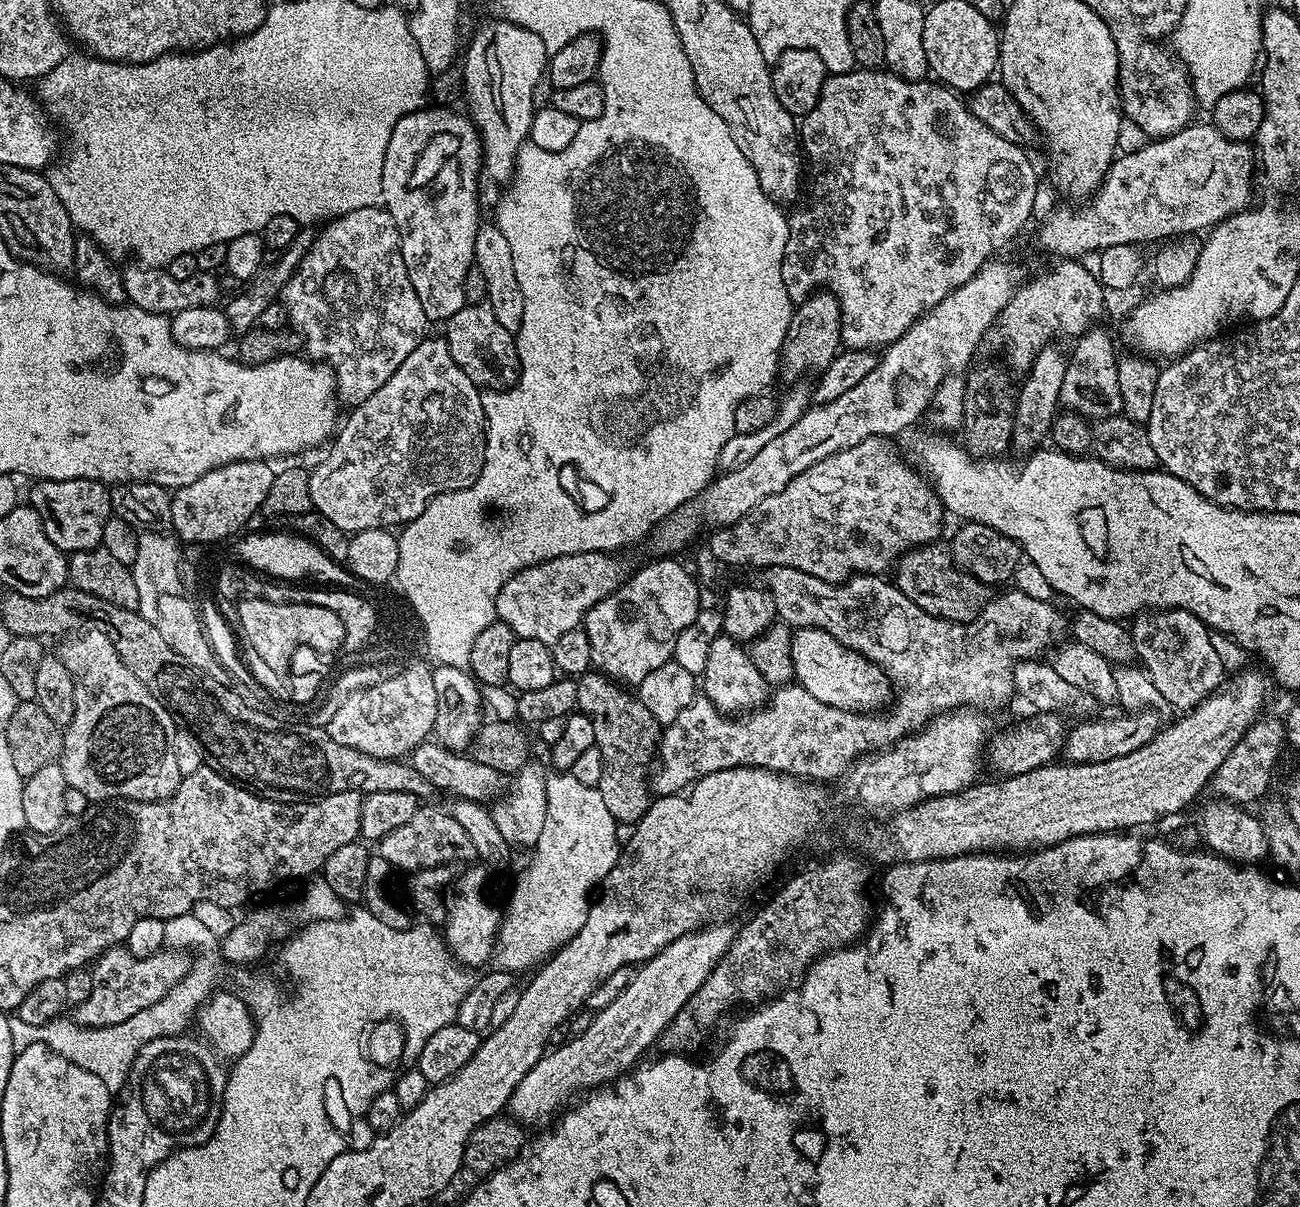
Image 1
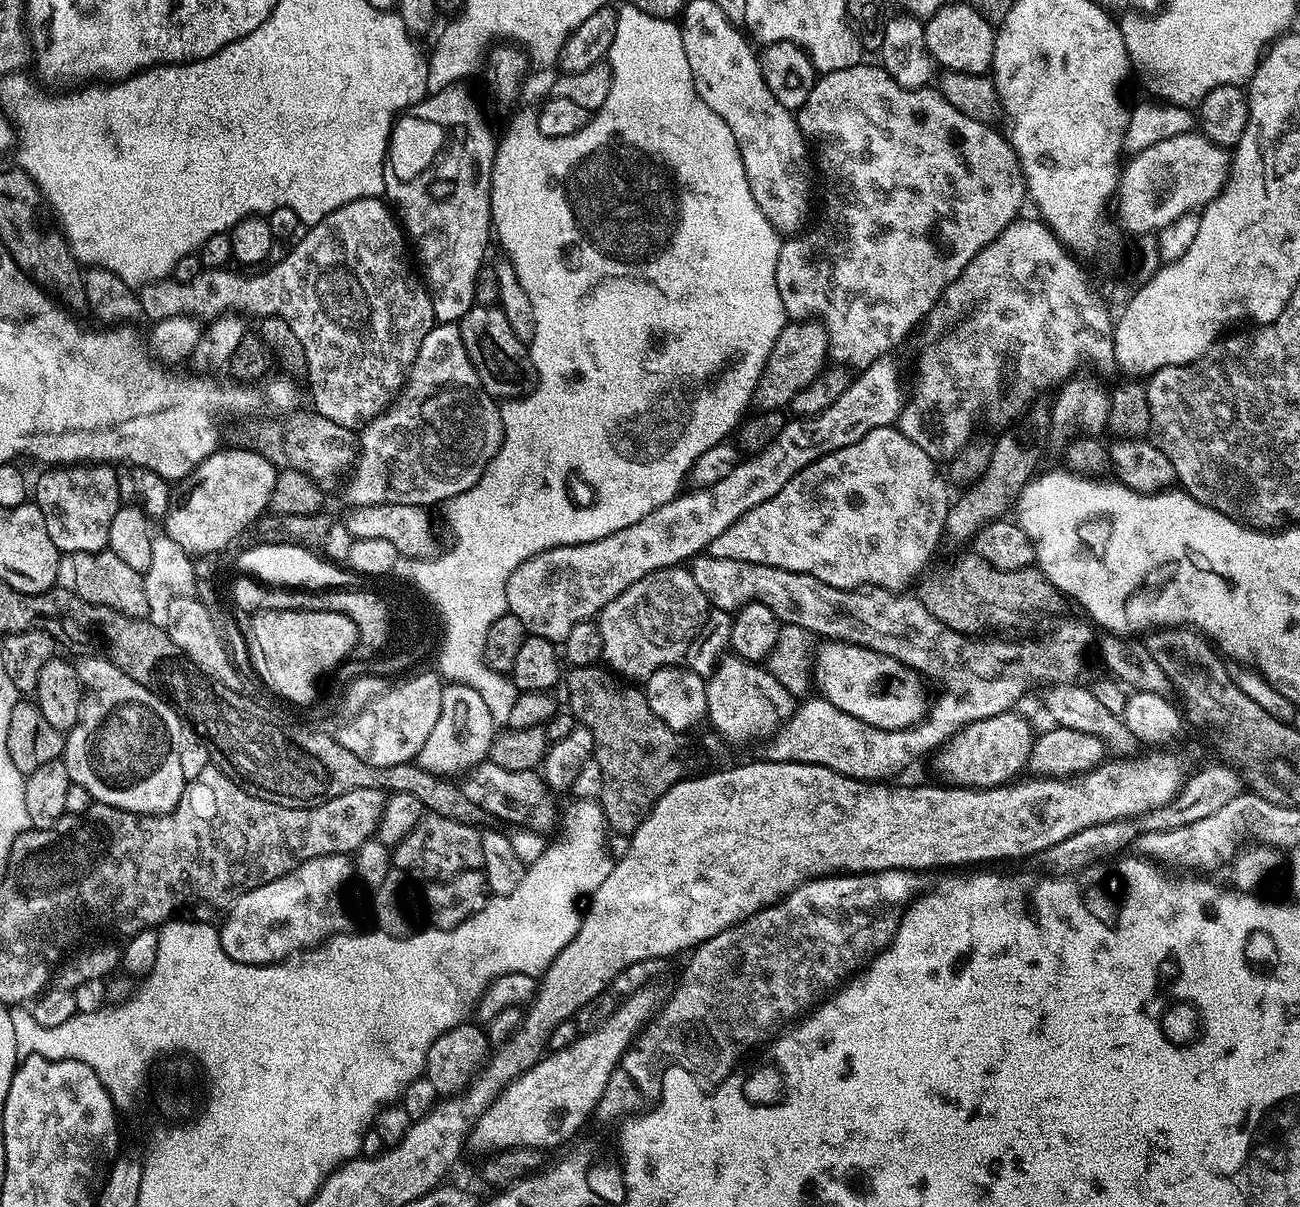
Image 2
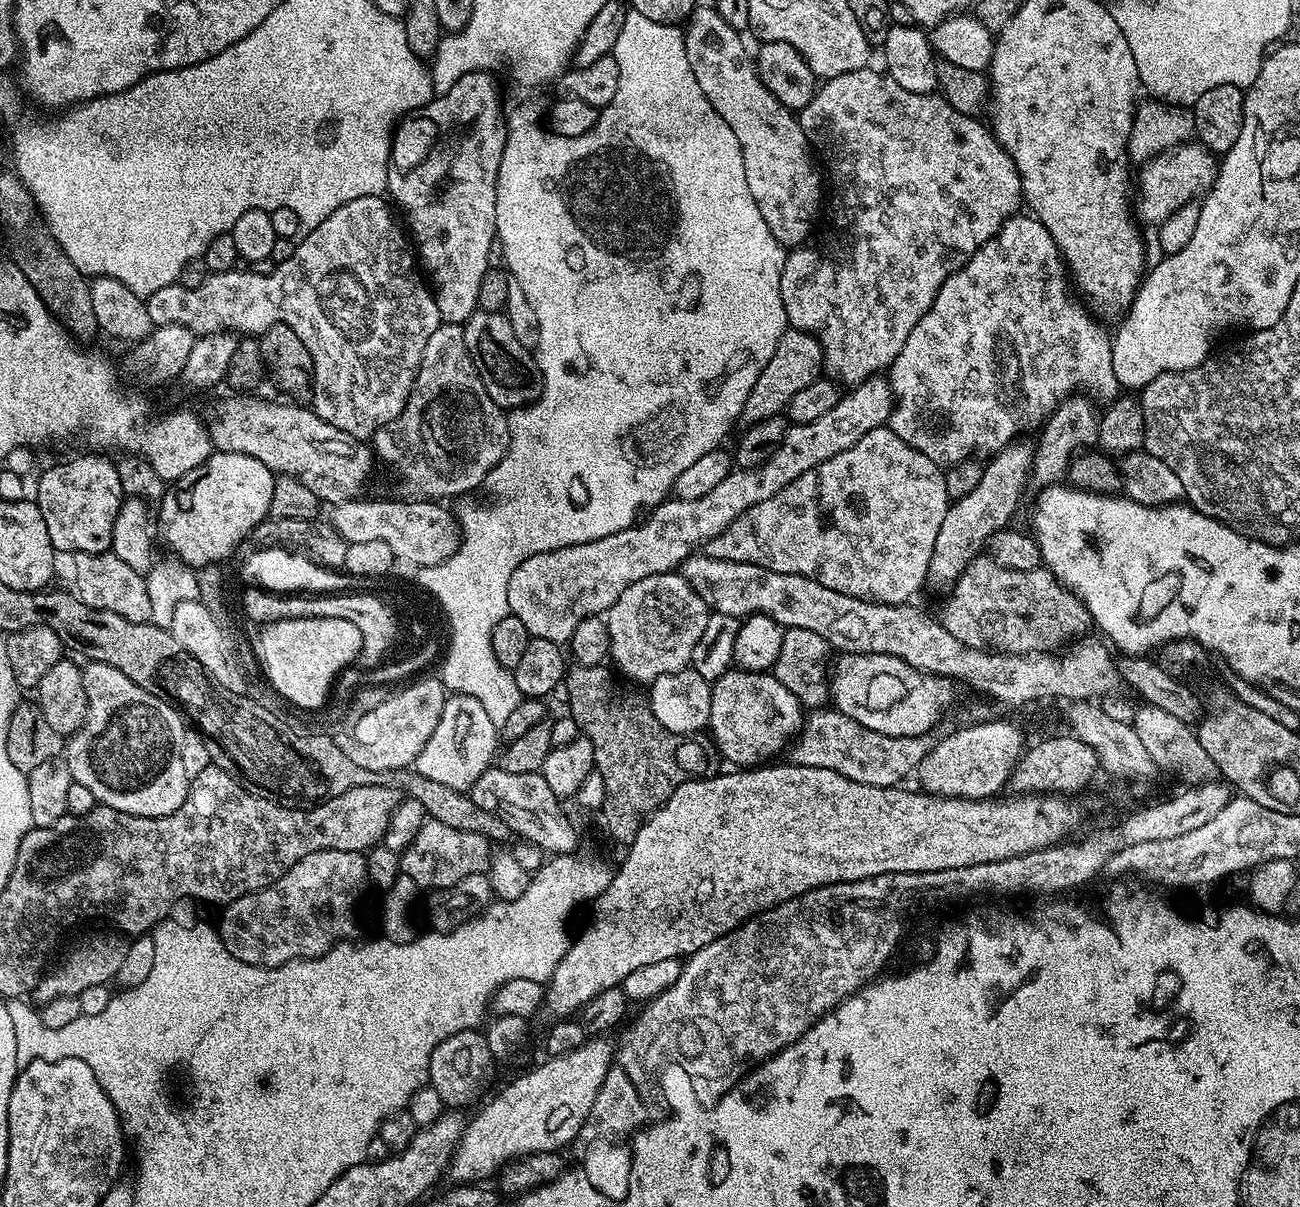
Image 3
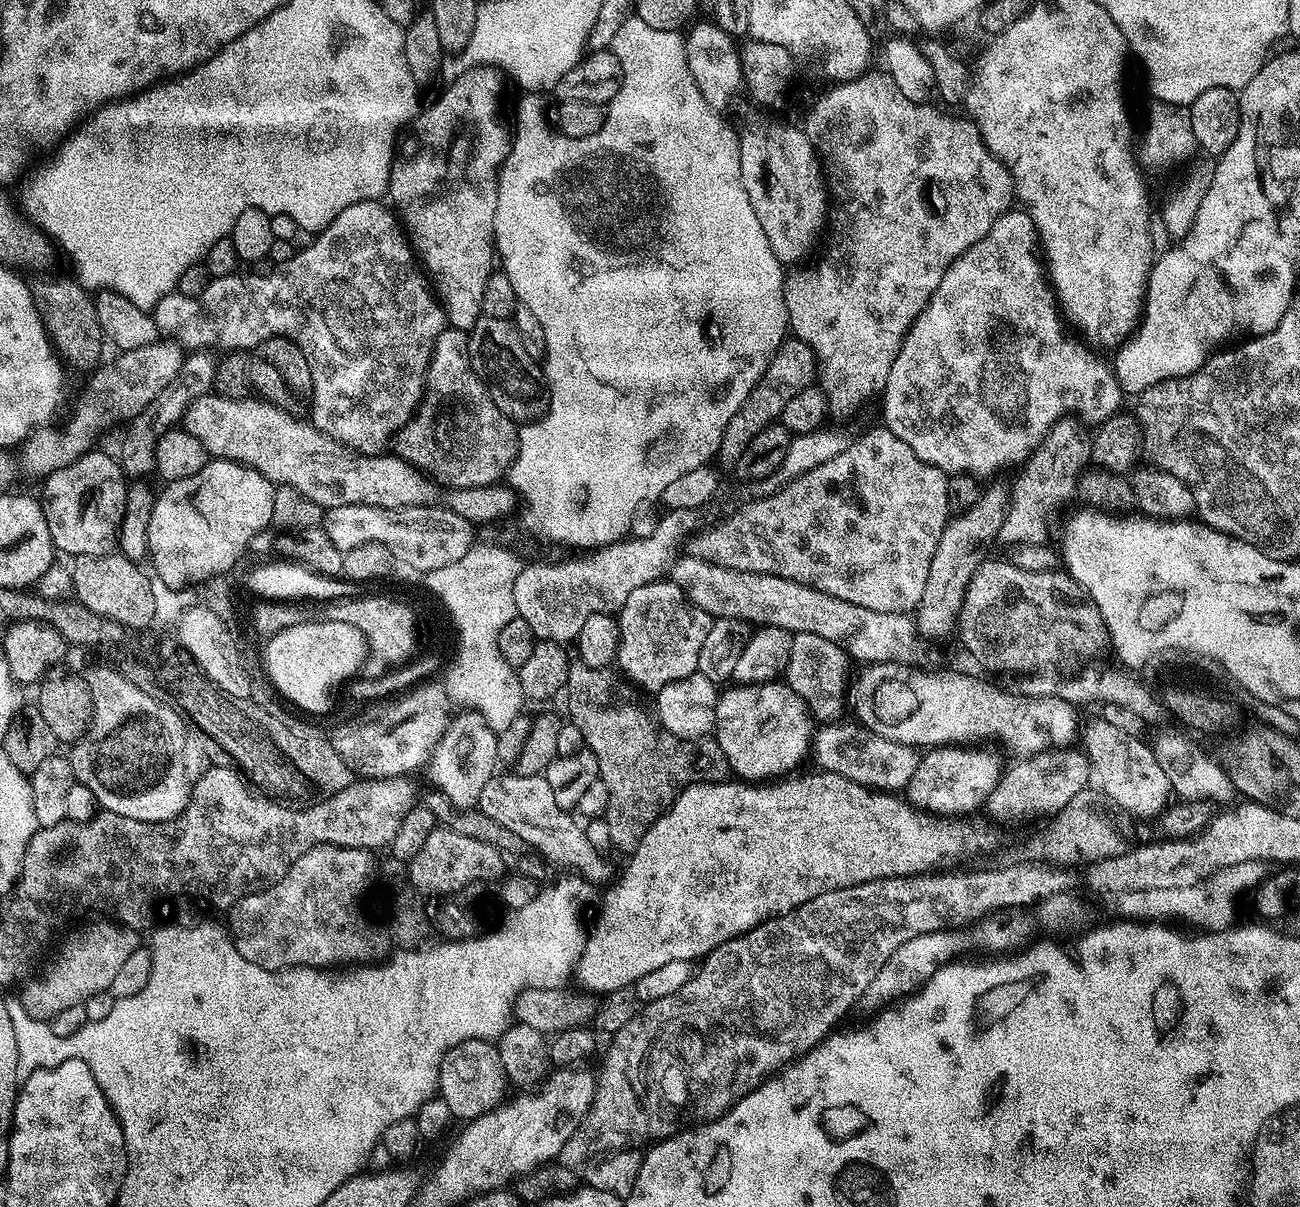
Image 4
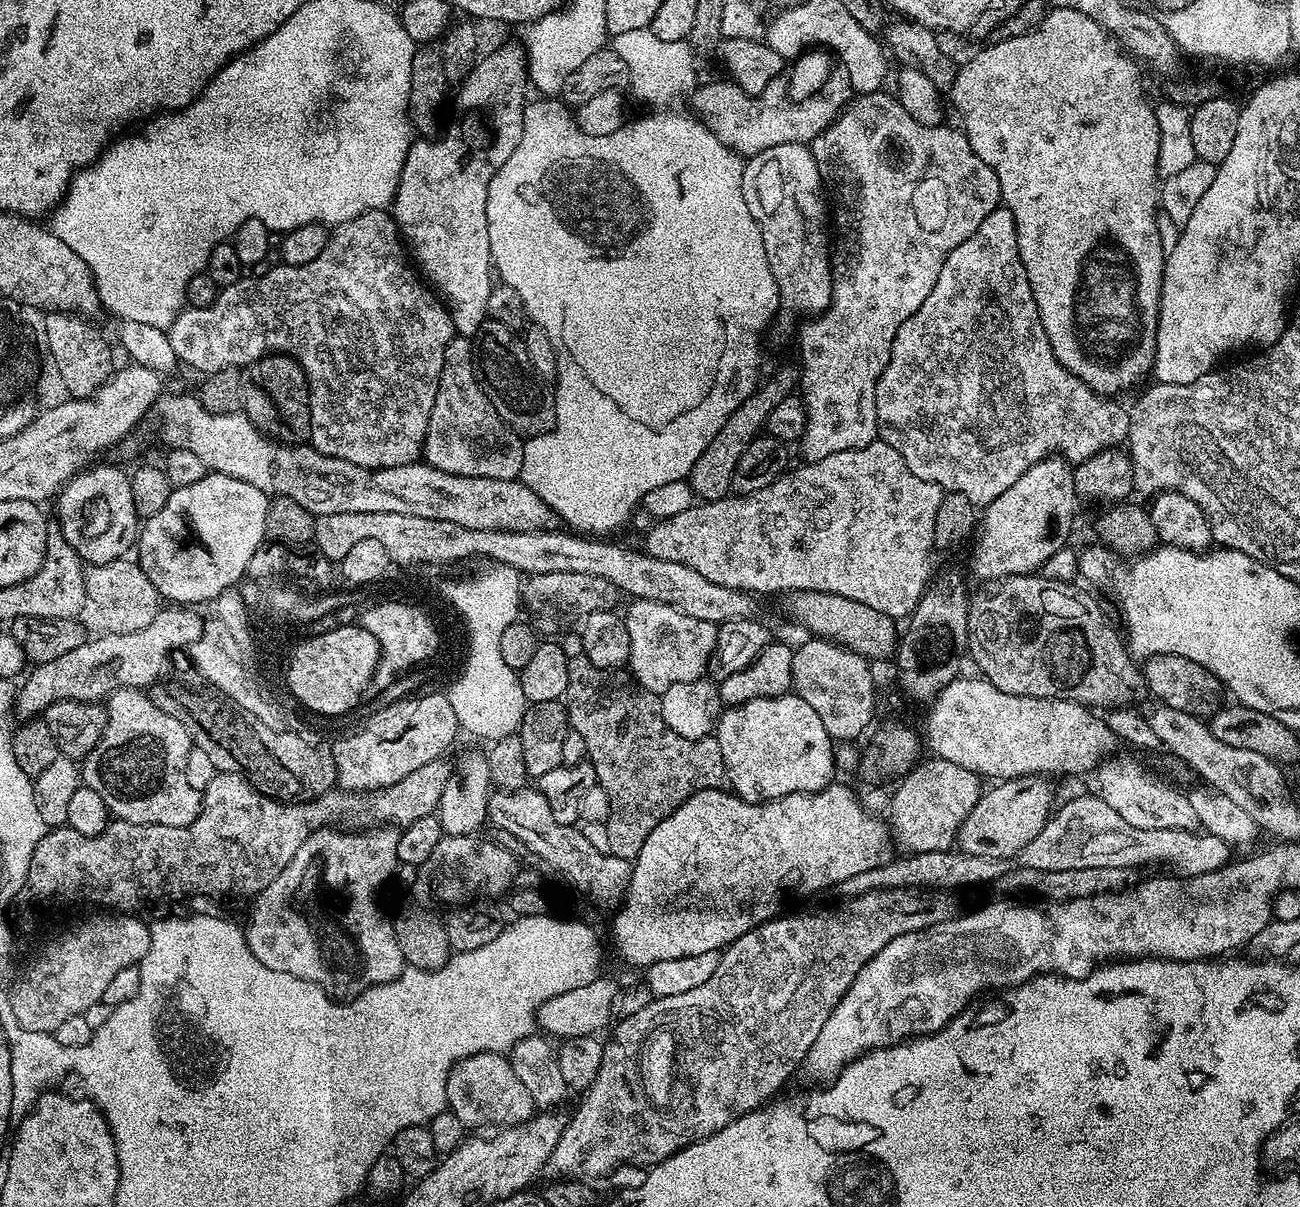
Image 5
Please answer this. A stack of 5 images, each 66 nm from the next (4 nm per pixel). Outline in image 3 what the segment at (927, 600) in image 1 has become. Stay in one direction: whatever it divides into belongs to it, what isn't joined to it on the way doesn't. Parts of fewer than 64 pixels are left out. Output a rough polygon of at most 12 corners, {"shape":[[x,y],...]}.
{"shape":[[981,554],[939,621],[965,648],[1026,656],[1093,627],[1047,568]]}

